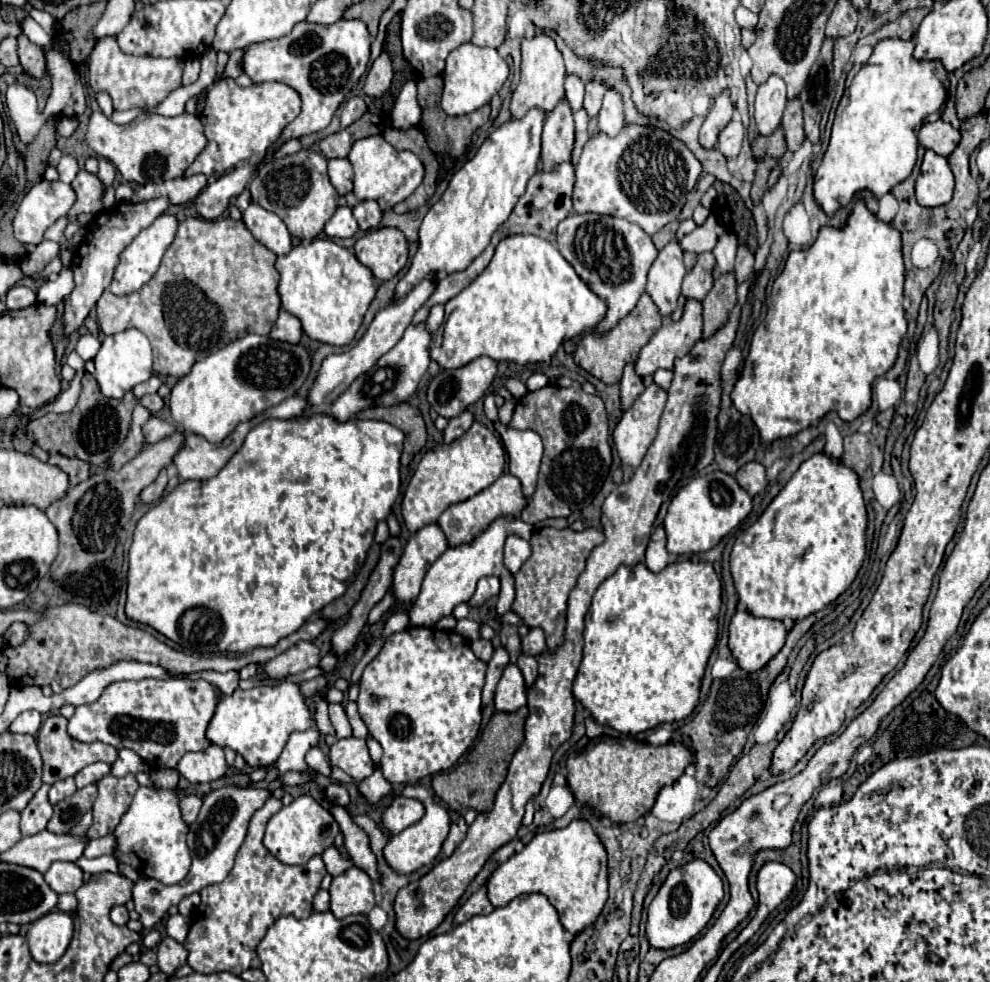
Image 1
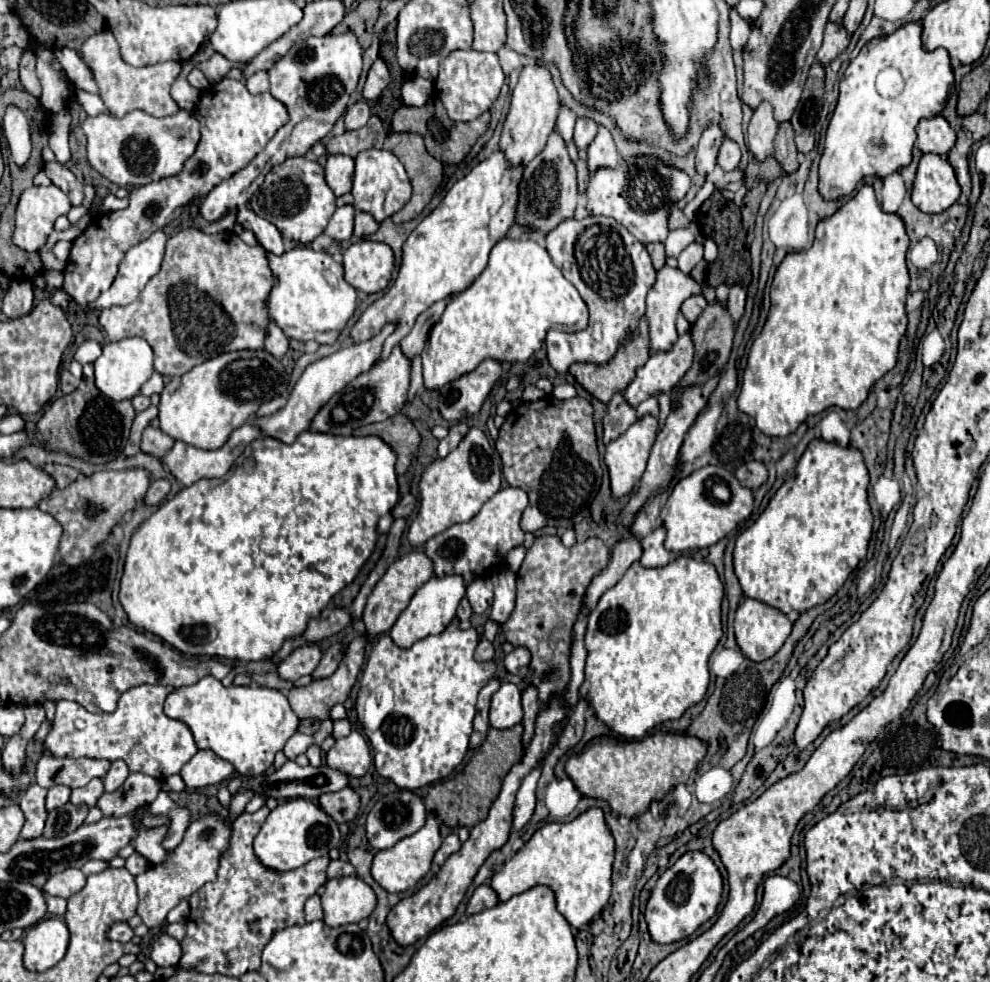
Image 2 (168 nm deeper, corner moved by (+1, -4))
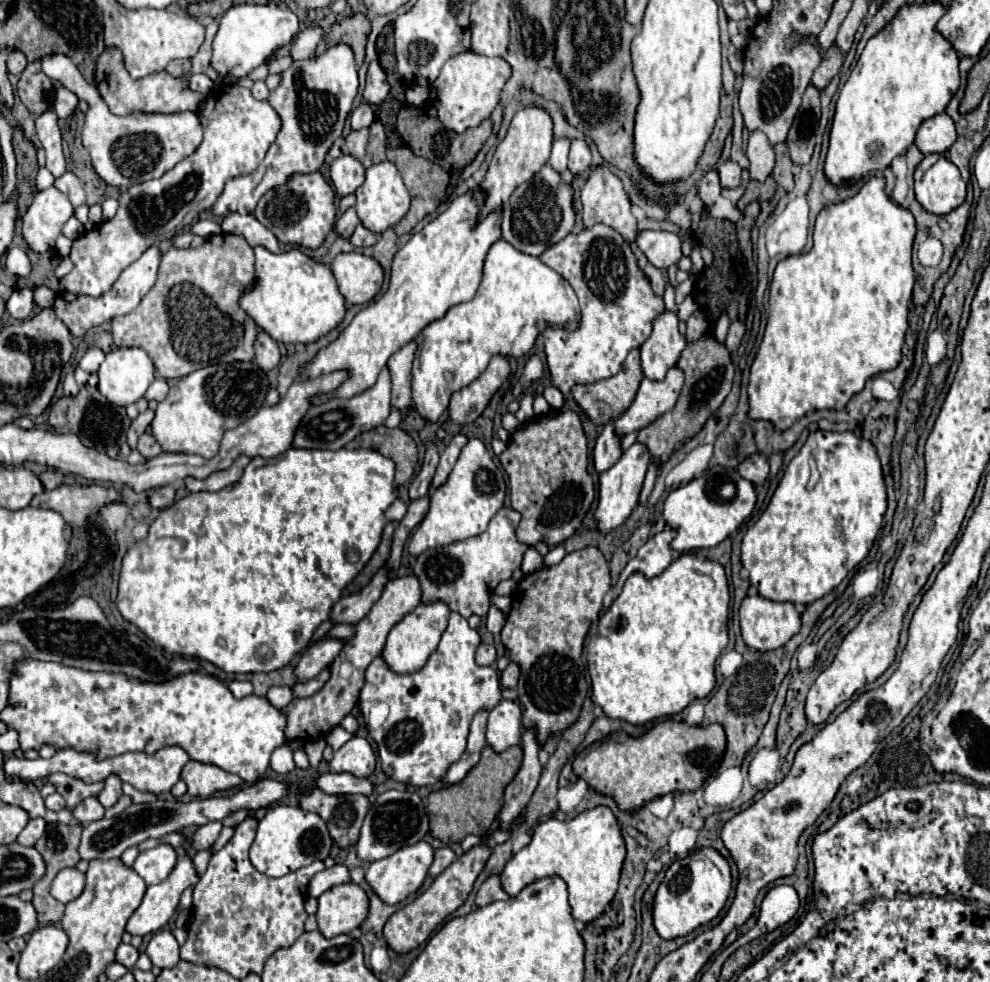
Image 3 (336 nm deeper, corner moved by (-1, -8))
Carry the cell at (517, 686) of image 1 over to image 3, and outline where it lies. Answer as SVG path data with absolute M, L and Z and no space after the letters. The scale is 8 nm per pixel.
M501 700L489 712L487 744L497 752L503 752L521 742L521 728L521 706L513 700Z

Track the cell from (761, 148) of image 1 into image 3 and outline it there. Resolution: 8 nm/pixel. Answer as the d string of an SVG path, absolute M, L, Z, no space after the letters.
M769 176L765 182L751 180L751 182L747 184L745 194L743 194L741 200L737 202L737 206L739 206L739 210L743 210L743 208L745 208L749 202L753 202L753 200L759 200L759 202L771 200L773 194L775 194L775 190L777 190L777 182L775 182L771 176Z

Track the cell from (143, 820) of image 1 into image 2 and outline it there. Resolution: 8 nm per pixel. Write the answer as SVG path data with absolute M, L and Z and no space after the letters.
M167 826L155 828L155 830L145 830L145 828L141 828L139 836L137 836L131 844L133 844L135 850L137 850L141 856L145 856L151 864L161 864L161 862L165 862L165 858L169 856L169 852L165 852L163 846L161 846L165 834L167 834Z

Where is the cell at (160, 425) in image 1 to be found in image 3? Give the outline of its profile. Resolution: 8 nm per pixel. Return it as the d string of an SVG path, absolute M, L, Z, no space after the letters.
M145 432L139 436L139 444L137 444L137 450L145 456L145 458L153 458L153 456L159 456L163 450L159 446L159 442L153 438L153 434Z

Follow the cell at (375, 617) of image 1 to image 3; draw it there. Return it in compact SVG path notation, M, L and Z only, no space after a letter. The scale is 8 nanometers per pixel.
M337 624L334 625L327 634L329 637L335 637L339 639L350 639L354 635L354 630L351 625Z

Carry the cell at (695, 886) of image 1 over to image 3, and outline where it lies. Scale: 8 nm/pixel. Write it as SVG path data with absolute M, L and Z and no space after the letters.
M701 848L691 852L683 860L675 860L661 886L655 894L653 904L653 924L657 928L657 934L663 940L673 940L679 936L687 936L697 926L711 922L721 908L725 906L725 900L731 890L731 870L727 860L713 848Z

